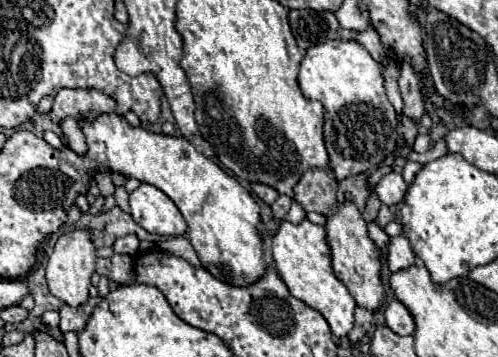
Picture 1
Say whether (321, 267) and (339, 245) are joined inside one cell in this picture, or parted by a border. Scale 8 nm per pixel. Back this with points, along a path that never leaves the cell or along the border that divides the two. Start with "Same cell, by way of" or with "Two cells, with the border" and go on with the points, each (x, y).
Two cells, with the border (324, 226), (331, 255), (333, 274), (347, 286), (347, 290), (355, 299), (356, 305)

